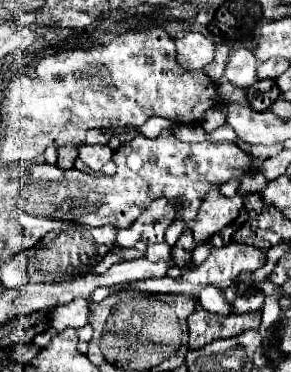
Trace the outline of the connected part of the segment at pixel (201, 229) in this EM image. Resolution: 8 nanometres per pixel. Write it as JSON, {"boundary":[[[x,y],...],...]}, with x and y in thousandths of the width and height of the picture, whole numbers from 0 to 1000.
{"boundary":[[[729,503],[722,519],[694,535],[694,556],[680,562],[674,605],[660,616],[667,648],[701,653],[722,642],[735,626],[763,621],[763,610],[784,610],[811,594],[832,562],[832,535],[825,530],[770,530],[749,503]]]}

